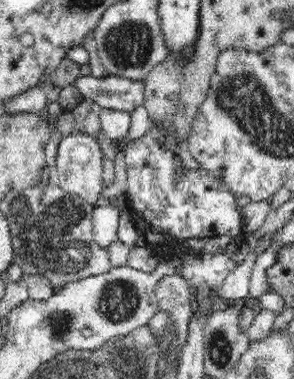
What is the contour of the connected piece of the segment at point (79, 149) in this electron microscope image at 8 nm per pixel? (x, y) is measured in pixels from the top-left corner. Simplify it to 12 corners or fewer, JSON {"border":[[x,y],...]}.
{"border":[[84,133],[63,136],[54,183],[97,205],[103,153]]}

